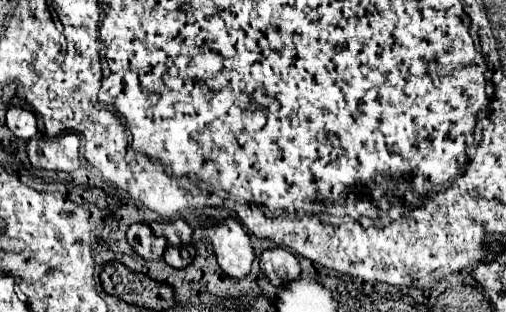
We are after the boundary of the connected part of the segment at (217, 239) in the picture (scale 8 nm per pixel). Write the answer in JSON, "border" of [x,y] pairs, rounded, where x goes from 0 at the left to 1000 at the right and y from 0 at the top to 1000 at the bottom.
{"border":[[[449,702],[425,728],[389,721],[381,779],[393,779],[393,772],[413,772],[421,785],[429,843],[453,894],[476,901],[492,881],[496,849],[504,837],[504,804],[496,792],[488,740],[472,708]]]}

